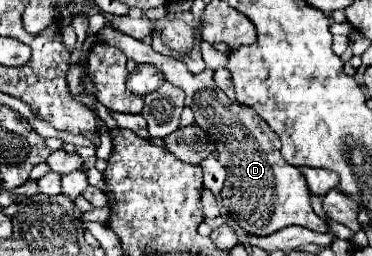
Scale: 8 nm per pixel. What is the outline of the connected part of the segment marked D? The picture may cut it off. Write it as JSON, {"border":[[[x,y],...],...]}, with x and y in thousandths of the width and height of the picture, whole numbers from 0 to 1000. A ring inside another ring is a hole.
{"border":[[[280,105],[263,129],[263,152],[306,184],[323,184],[339,207],[339,223],[360,230],[366,246],[419,254],[446,316],[495,348],[500,410],[522,434],[527,480],[538,496],[554,496],[554,520],[586,574],[586,629],[608,660],[602,738],[591,754],[602,816],[667,918],[710,926],[780,879],[823,887],[849,910],[882,902],[876,871],[839,816],[833,746],[817,684],[801,652],[785,652],[758,621],[753,535],[726,504],[726,488],[710,465],[699,465],[699,449],[683,449],[683,426],[618,395],[608,363],[586,348],[586,332],[575,324],[570,270],[548,270],[543,285],[511,285],[489,238],[430,215],[403,176],[360,145],[328,137],[301,105]]]}

